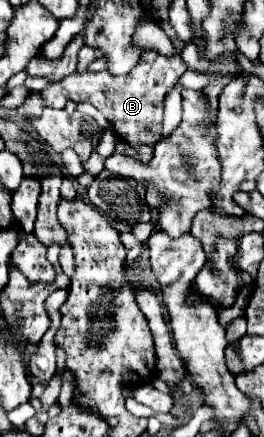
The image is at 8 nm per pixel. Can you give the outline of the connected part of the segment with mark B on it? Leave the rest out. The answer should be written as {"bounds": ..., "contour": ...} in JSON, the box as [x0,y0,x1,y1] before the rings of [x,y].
{"bounds":[39,50,187,148],"contour":[[[149,50],[141,56],[139,64],[125,76],[109,76],[109,72],[71,74],[61,82],[39,90],[39,94],[43,98],[43,106],[49,108],[59,108],[59,100],[89,102],[107,118],[107,122],[115,128],[117,136],[127,144],[131,144],[133,148],[155,146],[161,136],[163,100],[173,90],[185,70],[187,64],[179,56],[161,56]]]}

